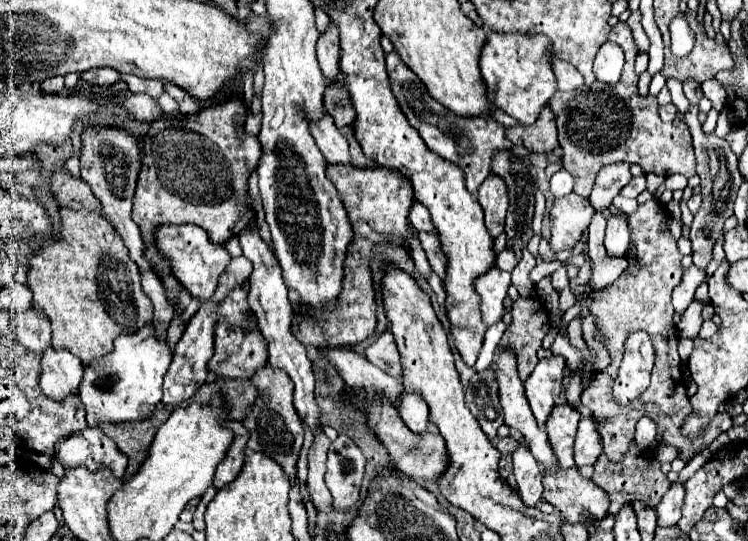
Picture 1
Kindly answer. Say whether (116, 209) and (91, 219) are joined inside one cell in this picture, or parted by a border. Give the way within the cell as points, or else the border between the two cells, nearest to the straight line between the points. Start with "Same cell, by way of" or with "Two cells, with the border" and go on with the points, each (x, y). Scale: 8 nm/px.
Two cells, with the border (83, 180), (90, 185), (94, 197), (100, 201), (101, 214), (113, 225), (114, 231), (122, 238), (123, 244), (127, 248)

